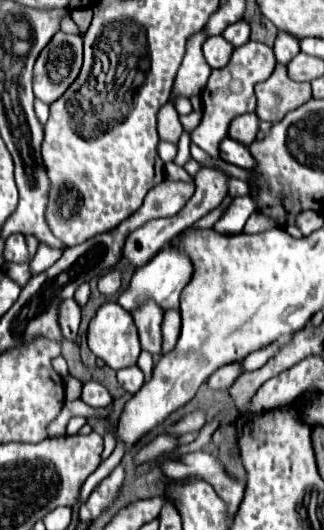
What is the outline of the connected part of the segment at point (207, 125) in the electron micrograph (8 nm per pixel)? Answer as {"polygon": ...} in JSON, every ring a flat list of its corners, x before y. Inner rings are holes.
{"polygon":[[247,42,233,52,233,58,225,68,211,72,205,90,201,92,203,118,201,118,201,124,191,132,191,140,211,158,219,158,219,144,223,142,223,138,227,138,227,128,229,128,231,120,241,114,255,112,253,86,261,80,267,80,275,68,275,64,277,64,277,60,269,46,265,46,261,42]]}

